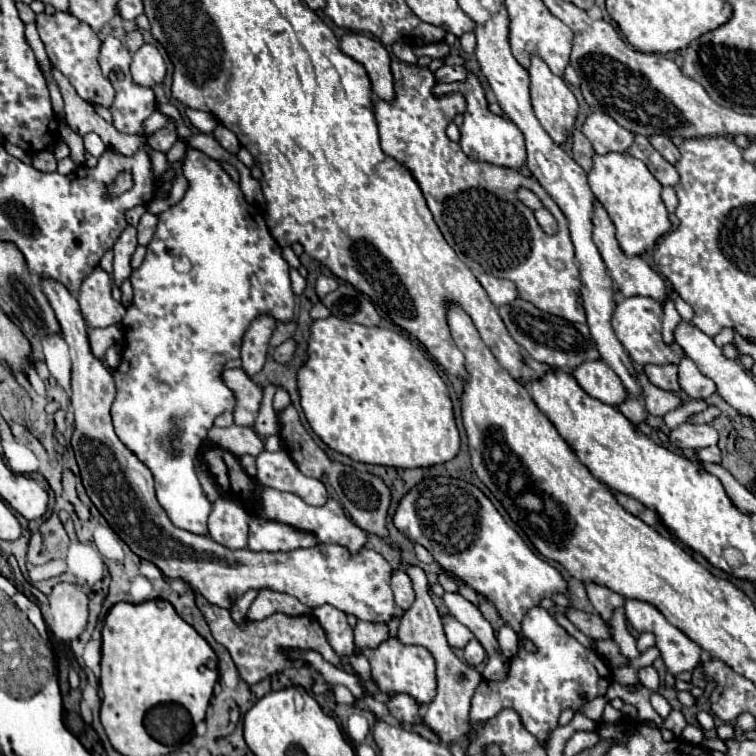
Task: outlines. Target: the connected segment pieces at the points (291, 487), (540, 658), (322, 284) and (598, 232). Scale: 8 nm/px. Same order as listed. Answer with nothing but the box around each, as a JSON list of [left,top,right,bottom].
[[257,450,327,506],[469,606,611,744],[317,276,337,298],[593,200,665,304]]

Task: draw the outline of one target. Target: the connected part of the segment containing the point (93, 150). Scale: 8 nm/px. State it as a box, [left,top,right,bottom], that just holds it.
[83,132,107,158]

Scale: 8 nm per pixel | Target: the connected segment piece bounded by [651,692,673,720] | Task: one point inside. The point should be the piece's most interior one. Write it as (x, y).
(662, 707)

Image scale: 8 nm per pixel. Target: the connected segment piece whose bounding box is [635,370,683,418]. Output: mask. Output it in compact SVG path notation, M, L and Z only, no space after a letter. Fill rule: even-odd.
M643 370L635 372L635 378L637 378L637 384L641 388L641 396L643 396L643 402L645 402L647 410L649 410L649 414L663 418L667 412L683 406L683 400L679 396L653 386Z

